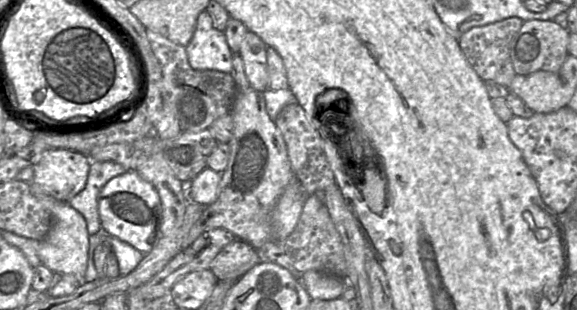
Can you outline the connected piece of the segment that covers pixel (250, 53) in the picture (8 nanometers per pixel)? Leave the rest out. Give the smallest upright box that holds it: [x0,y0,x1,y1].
[238,31,268,92]

